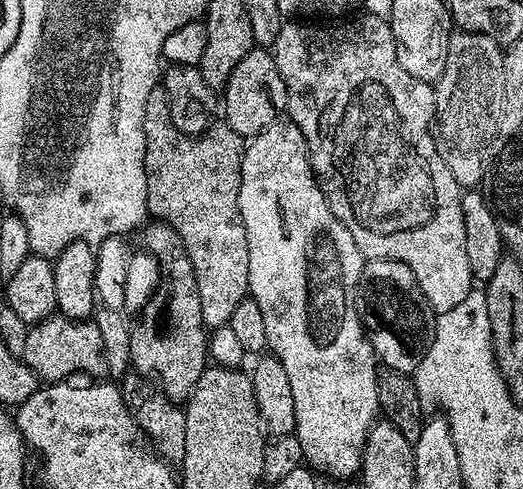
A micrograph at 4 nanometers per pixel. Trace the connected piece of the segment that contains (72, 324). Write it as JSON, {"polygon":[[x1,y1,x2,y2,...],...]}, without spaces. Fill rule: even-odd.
{"polygon":[[58,313,28,326,21,357,44,384,70,380,78,371,84,371,87,377,107,375,104,342,101,341,97,325,92,321,70,319]]}

